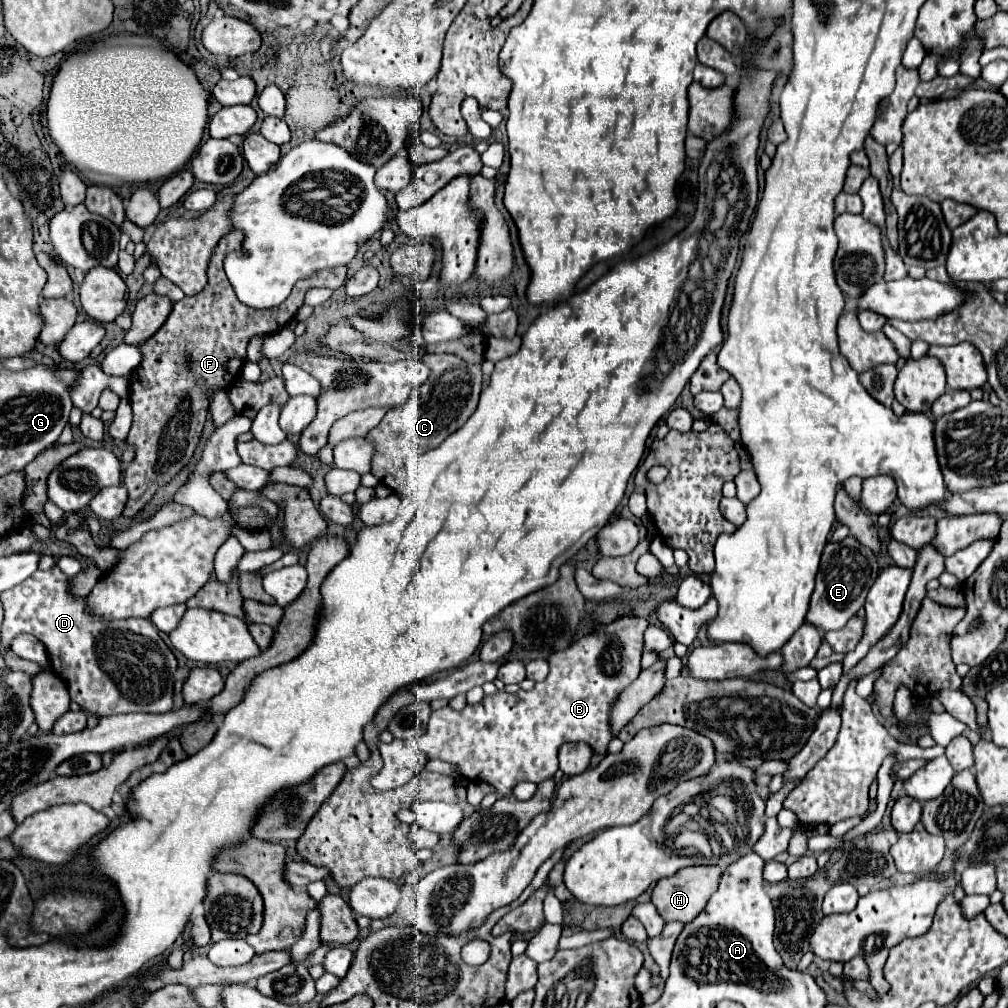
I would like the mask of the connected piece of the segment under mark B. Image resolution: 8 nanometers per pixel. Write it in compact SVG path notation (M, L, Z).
M623 617L623 619L615 619L613 623L599 625L595 631L583 635L575 645L571 645L571 649L553 653L553 655L549 657L549 675L547 675L547 679L541 681L541 683L535 683L535 687L533 687L531 691L517 691L515 695L507 695L505 691L497 691L493 697L485 697L485 701L483 701L481 705L475 705L475 707L467 705L461 713L453 711L451 707L443 707L443 709L439 709L439 711L433 711L433 713L431 713L431 719L429 719L429 725L427 725L427 731L419 737L419 749L421 749L429 759L441 759L441 761L453 763L455 769L457 769L461 775L465 775L467 779L471 779L471 781L485 781L485 783L493 785L501 797L509 795L509 793L511 793L511 787L517 785L517 783L521 783L521 781L541 783L541 781L545 781L545 779L553 777L553 773L557 771L557 751L559 751L559 747L561 747L563 743L569 743L569 741L585 741L585 743L593 749L595 755L603 755L603 757L609 755L609 743L611 743L611 739L615 737L615 735L611 733L611 729L609 729L609 713L611 713L611 709L613 709L617 697L621 695L621 691L623 691L625 687L629 687L629 685L637 679L637 675L641 673L641 655L643 655L643 645L641 645L641 641L643 641L643 633L645 633L647 625L649 625L647 619L643 619L643 617Z

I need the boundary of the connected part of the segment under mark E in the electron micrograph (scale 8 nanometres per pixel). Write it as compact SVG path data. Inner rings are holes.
M845 537L839 543L827 543L821 567L817 573L817 585L811 595L811 605L807 611L807 621L817 625L821 631L833 631L841 629L865 603L865 597L873 585L873 581L879 575L877 557L871 549L861 545L855 537Z

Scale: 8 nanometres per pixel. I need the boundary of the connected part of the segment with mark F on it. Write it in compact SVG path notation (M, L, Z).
M241 231L227 233L213 249L207 285L201 293L193 297L183 297L173 303L173 311L163 323L163 327L141 345L143 361L133 371L131 379L131 407L133 407L133 425L127 435L127 443L135 447L135 459L125 467L123 483L129 491L129 505L123 515L131 517L153 497L157 491L155 475L167 473L167 481L179 473L199 443L209 401L205 393L213 387L227 389L233 381L239 379L239 371L245 363L245 349L253 335L269 335L283 329L303 305L303 297L311 287L329 287L339 289L345 283L347 269L335 267L315 273L309 279L297 281L291 295L285 303L273 309L253 309L237 301L233 287L229 285L223 259L229 251L241 247Z

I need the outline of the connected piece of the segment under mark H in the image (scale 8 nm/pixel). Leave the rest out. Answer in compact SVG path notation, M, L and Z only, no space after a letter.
M719 865L685 867L679 873L657 881L657 885L653 887L653 893L651 893L651 901L653 901L653 905L657 907L657 911L661 913L661 917L665 921L689 923L689 921L693 921L705 909L709 897L717 891L719 877L721 877L721 867Z

